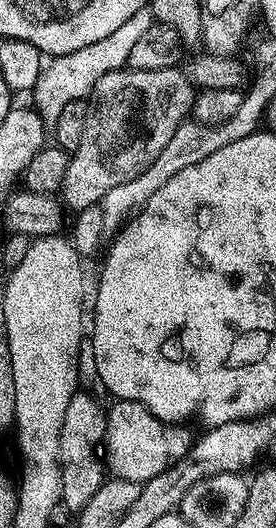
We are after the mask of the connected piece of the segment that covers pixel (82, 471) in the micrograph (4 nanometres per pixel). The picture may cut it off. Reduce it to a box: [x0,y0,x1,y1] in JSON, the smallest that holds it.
[58,391,107,511]

